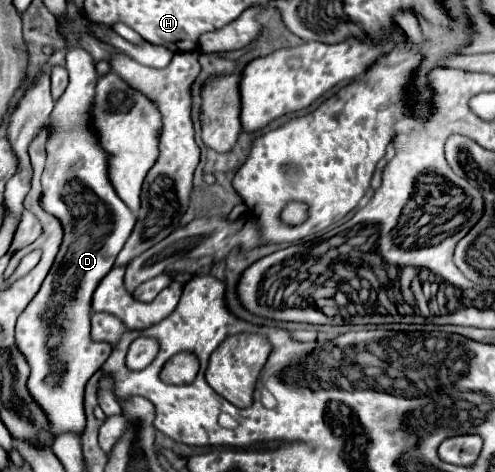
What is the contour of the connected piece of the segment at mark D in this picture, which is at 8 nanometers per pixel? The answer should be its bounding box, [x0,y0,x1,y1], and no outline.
[16,37,136,437]

